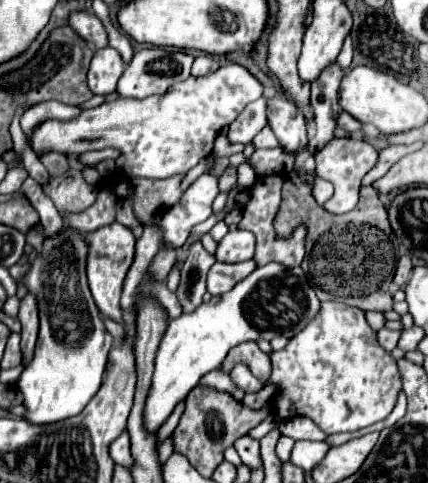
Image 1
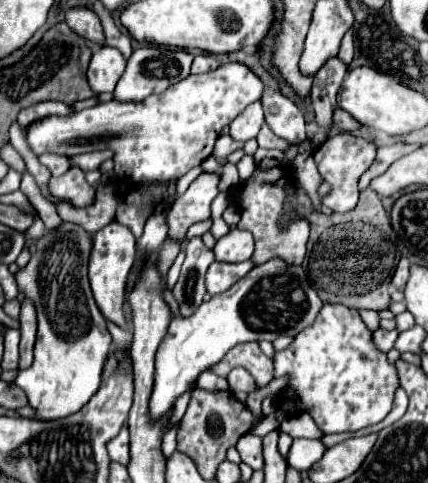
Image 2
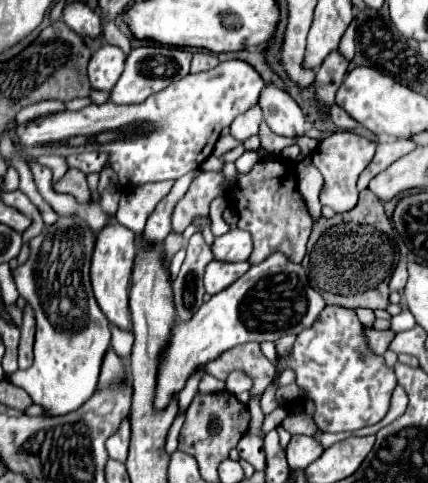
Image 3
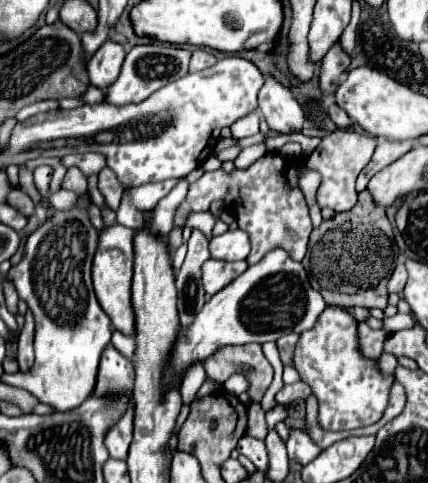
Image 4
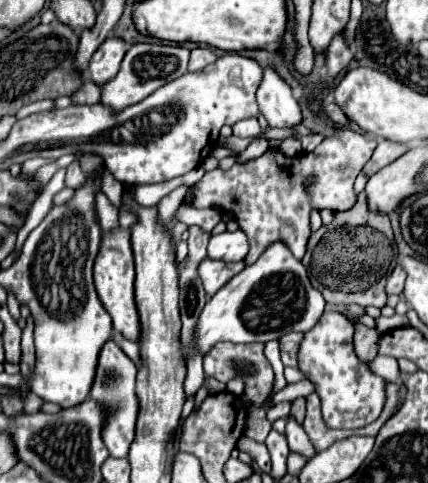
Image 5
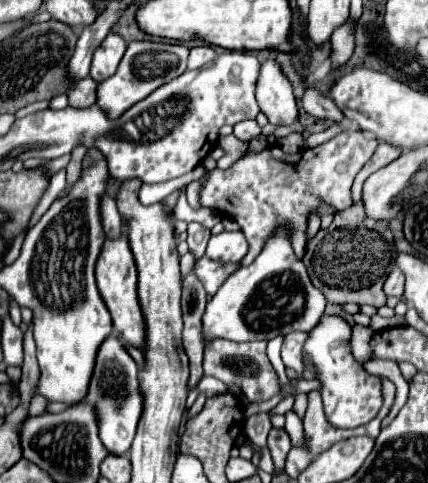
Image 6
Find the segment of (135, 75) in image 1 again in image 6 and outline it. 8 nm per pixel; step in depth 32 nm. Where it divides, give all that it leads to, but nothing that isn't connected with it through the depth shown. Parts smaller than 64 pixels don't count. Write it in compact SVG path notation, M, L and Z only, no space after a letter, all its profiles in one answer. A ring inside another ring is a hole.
M148 40L130 42L116 74L98 84L96 104L100 106L100 110L104 110L104 114L110 120L116 120L128 108L132 108L136 102L146 98L150 92L154 92L162 84L170 82L172 78L180 76L186 70L186 58L188 58L188 48L184 44L148 42Z

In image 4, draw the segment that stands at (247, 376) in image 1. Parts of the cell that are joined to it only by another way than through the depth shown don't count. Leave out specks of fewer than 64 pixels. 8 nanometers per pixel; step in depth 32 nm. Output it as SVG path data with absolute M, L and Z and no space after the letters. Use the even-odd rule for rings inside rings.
M234 374L234 376L230 376L230 378L224 382L224 390L238 396L238 394L242 394L242 392L248 390L248 380L246 380L244 376L240 376L240 374Z

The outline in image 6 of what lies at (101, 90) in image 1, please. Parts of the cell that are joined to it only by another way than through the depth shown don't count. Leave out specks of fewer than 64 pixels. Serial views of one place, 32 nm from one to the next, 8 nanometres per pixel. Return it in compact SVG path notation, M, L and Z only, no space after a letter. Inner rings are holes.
M110 32L104 38L104 44L100 44L100 48L96 48L94 52L90 78L94 78L96 82L104 82L106 78L110 78L116 72L124 56L124 50L126 50L126 40L120 34Z

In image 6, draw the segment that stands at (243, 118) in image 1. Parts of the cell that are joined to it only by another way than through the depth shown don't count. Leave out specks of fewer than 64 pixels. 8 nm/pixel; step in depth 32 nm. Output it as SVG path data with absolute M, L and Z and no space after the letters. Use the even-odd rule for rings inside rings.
M246 120L246 122L240 122L234 126L234 132L236 132L236 138L244 140L244 142L250 142L252 138L260 136L260 126L256 124L256 120Z

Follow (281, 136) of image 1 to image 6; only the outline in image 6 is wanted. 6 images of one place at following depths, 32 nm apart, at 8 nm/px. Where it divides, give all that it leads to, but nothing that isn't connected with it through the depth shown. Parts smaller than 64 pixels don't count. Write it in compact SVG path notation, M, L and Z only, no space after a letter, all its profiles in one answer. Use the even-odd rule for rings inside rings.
M272 58L260 64L260 76L256 80L256 100L260 110L272 124L288 126L298 120L298 104L294 102L292 84L284 76L280 64Z

